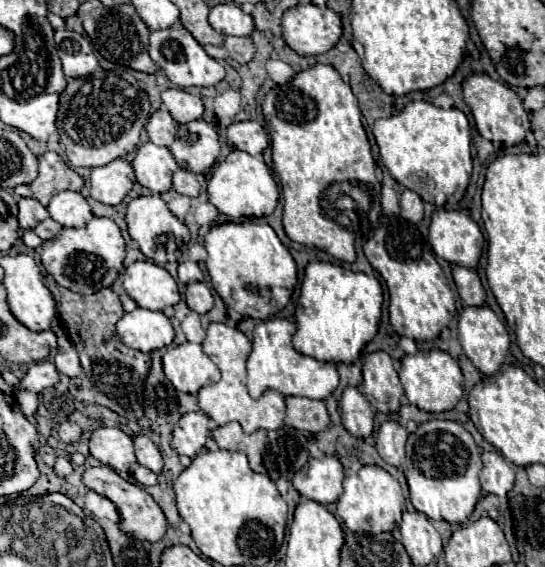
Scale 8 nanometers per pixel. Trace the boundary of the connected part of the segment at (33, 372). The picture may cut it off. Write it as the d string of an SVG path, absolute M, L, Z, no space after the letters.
M44 360L44 362L30 365L24 378L20 380L18 389L20 392L24 390L42 392L48 386L56 386L58 380L60 380L60 374L58 374L56 366L48 360Z

